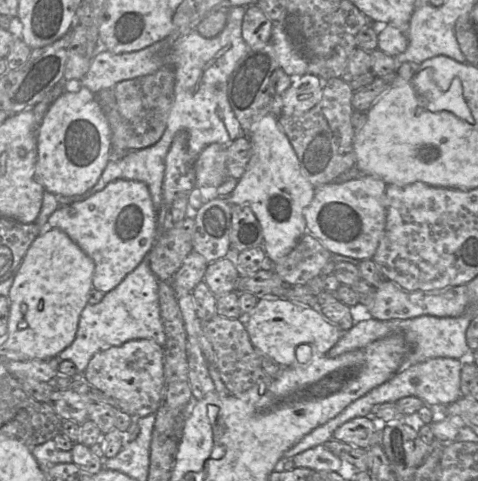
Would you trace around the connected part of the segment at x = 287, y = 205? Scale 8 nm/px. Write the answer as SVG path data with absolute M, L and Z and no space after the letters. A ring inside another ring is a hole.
M268 113L255 122L247 137L252 149L251 158L235 189L223 198L231 205L244 204L251 208L262 229L263 248L266 255L271 261L279 261L294 249L301 237L307 232L304 210L311 203L315 188L302 174L298 157L275 115Z

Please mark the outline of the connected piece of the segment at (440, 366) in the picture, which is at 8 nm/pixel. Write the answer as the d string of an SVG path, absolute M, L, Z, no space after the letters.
M431 358L425 362L410 366L403 372L397 372L391 379L382 385L372 389L364 396L356 399L349 404L336 417L318 426L309 434L304 436L297 444L287 450L282 459L292 459L297 454L300 454L310 448L324 444L333 438L334 431L356 417L371 416L372 409L375 405L385 402L396 403L399 399L407 396L415 396L420 398L424 405L433 406L438 404L448 405L462 397L460 389L462 362L453 358Z

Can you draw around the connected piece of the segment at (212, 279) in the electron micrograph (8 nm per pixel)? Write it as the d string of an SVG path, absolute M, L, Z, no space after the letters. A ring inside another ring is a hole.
M224 257L207 265L203 281L217 297L235 291L235 285L240 277L231 258Z

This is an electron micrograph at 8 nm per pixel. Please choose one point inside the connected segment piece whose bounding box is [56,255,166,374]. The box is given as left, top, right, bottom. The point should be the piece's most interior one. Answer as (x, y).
(130, 311)

